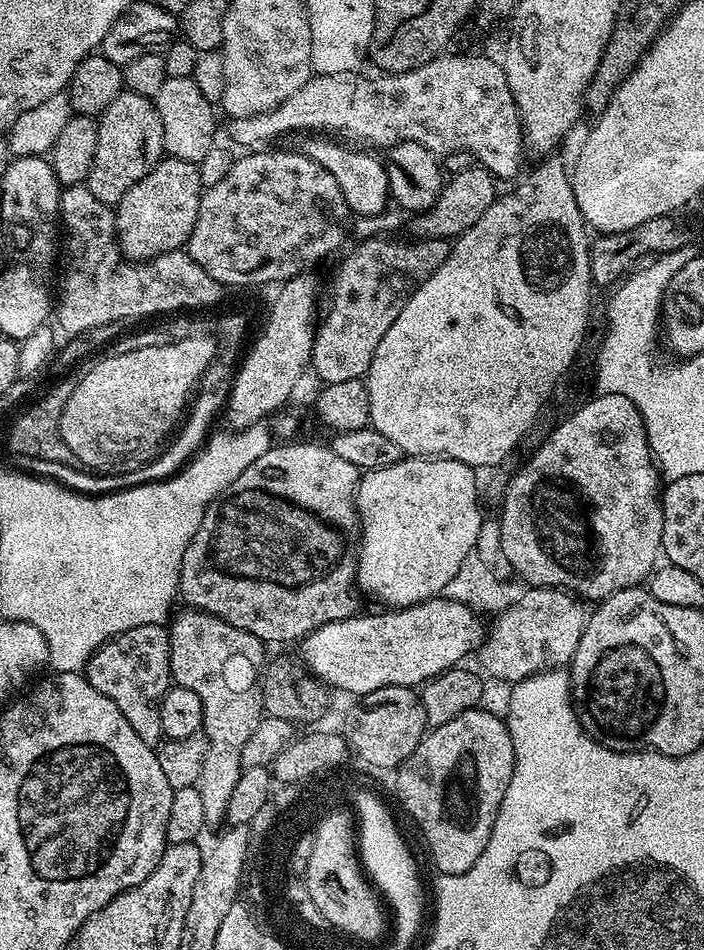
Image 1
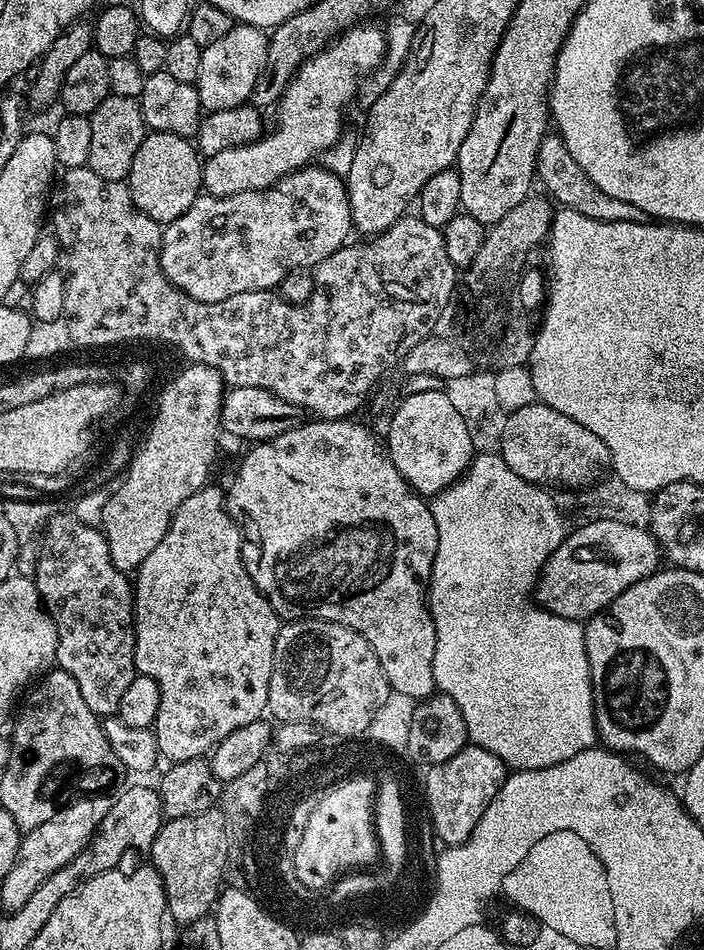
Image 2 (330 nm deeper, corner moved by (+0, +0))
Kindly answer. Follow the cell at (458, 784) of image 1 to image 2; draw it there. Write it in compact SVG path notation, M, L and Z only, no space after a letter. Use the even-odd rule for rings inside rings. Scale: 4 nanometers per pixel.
M465 746L458 754L454 754L454 758L431 765L427 772L422 797L432 804L436 827L439 829L435 839L444 846L466 842L477 828L478 818L486 814L486 806L494 802L494 794L498 794L504 784L506 766L497 756L490 754L490 750Z

